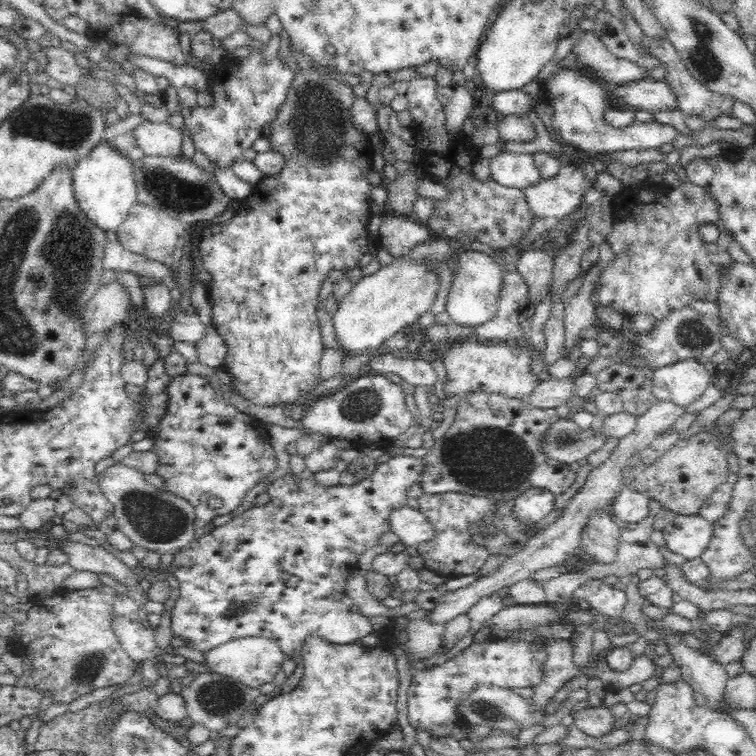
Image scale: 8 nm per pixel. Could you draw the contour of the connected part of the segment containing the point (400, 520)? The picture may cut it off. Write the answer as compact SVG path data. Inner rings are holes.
M410 506L398 507L388 515L388 528L400 537L400 542L406 546L417 546L432 538L432 525L419 510Z

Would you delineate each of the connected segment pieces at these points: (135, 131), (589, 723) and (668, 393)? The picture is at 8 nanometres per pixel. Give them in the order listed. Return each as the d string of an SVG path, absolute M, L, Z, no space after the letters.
M145 119L132 128L132 136L143 154L152 156L181 154L182 133L166 121L155 123Z
M587 707L572 715L576 728L592 738L600 738L615 730L613 713L606 707Z
M690 358L662 366L653 372L652 394L660 400L671 400L688 407L714 383L715 373L708 365Z

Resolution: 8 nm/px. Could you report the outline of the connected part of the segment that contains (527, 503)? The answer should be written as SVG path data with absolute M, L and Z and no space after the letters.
M532 486L514 500L516 503L516 518L522 522L540 522L553 512L556 498L551 490L542 487Z

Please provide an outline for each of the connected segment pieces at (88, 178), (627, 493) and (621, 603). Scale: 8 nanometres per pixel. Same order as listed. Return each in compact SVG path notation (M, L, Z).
M103 140L85 159L79 160L70 172L72 194L77 208L88 218L90 225L96 226L109 237L115 237L116 230L128 217L130 207L137 202L132 171L131 161Z
M622 486L619 493L614 496L612 508L613 513L627 524L638 524L650 514L649 499L626 486Z
M588 578L575 592L578 602L586 604L594 613L603 613L610 622L620 621L626 604L625 591L604 584L600 578Z

